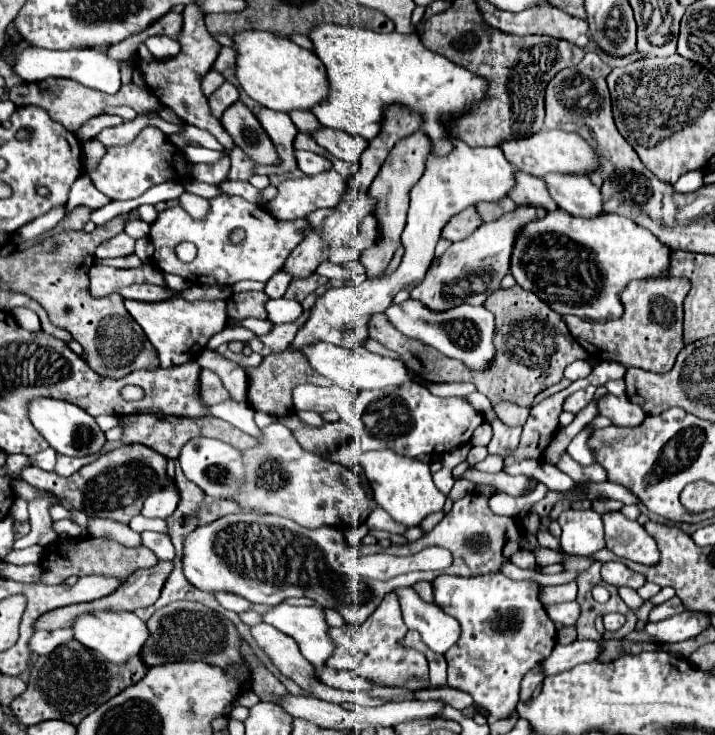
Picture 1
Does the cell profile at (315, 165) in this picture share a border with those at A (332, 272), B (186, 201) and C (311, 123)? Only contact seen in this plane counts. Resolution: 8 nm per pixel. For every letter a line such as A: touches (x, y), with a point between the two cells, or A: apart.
A: apart
B: apart
C: apart

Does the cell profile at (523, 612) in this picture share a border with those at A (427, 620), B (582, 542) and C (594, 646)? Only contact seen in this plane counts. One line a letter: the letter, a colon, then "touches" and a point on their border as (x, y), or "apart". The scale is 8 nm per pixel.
A: touches (455, 619)
B: apart
C: touches (550, 653)

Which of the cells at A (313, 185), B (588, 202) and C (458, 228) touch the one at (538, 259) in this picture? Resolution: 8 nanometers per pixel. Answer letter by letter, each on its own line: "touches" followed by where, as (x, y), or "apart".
A: apart
B: touches (578, 216)
C: apart

